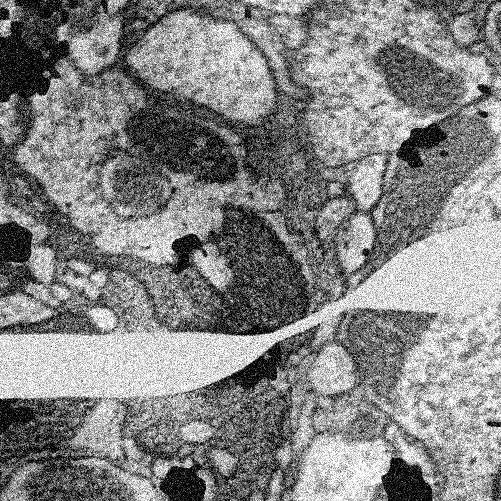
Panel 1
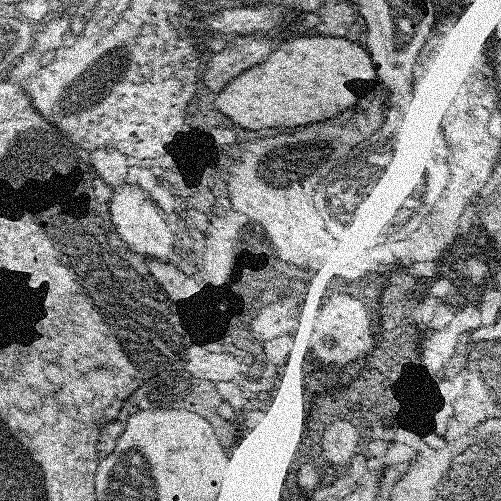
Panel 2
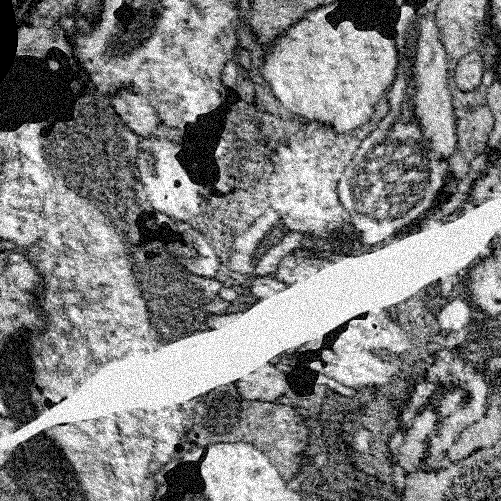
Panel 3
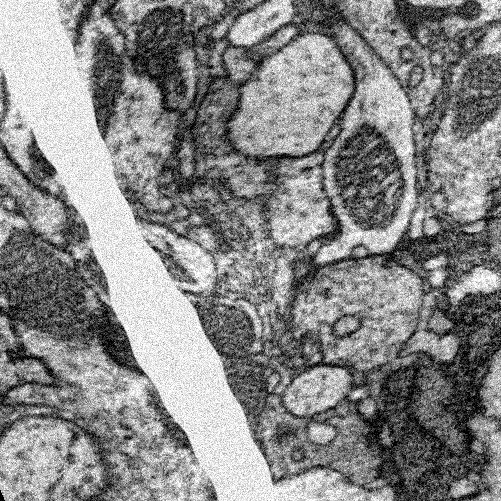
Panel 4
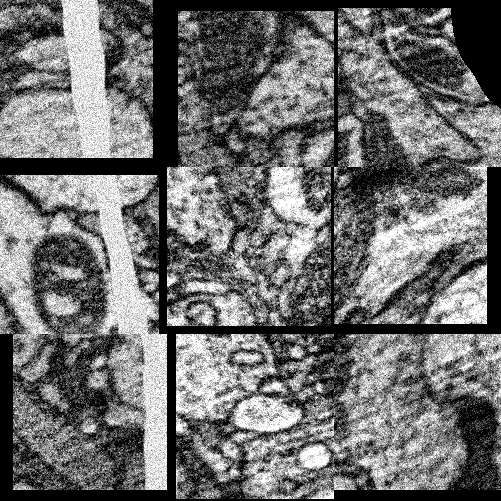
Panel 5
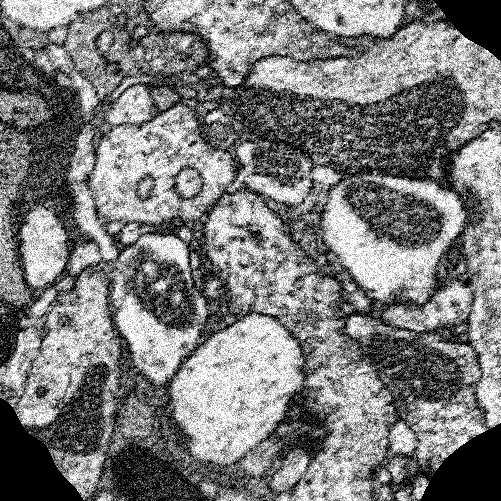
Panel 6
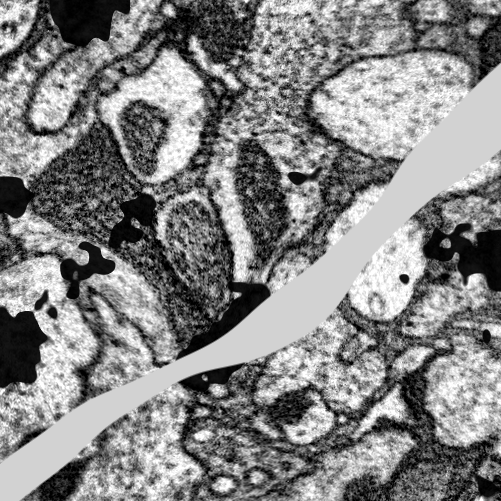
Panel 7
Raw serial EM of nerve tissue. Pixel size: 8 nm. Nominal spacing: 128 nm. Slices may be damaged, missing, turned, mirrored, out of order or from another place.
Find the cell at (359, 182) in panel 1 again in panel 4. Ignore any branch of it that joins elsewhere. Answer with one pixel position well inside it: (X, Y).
(47, 215)

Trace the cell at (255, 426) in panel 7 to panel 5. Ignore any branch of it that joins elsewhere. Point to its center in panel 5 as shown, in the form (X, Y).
(276, 388)

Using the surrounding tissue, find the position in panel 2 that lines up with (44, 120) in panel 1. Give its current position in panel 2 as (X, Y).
(479, 112)

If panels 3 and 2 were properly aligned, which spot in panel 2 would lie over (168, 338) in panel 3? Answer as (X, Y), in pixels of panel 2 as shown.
(141, 370)

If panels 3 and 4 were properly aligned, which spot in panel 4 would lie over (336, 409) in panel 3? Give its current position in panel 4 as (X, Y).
(389, 386)

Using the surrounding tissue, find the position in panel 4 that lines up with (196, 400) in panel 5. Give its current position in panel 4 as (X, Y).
(374, 343)

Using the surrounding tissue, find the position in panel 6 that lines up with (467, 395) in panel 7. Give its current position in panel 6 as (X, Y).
(21, 249)

